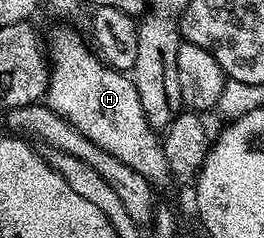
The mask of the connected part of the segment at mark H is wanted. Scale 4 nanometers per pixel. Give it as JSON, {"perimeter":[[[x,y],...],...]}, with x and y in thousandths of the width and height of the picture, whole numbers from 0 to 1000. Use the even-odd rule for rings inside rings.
{"perimeter":[[[242,126],[201,160],[189,202],[182,193],[182,261],[189,290],[167,408],[182,454],[288,529],[326,580],[364,601],[386,630],[402,630],[428,660],[455,664],[477,697],[496,697],[500,714],[561,748],[587,794],[614,798],[640,769],[655,769],[659,752],[636,714],[636,681],[602,576],[545,496],[527,399],[489,315],[409,282],[273,126]]]}

